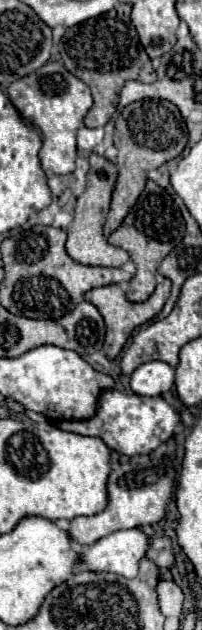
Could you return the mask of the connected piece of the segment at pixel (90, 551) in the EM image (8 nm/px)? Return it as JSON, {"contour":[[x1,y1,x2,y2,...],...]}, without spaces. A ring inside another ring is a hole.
{"contour":[[140,528,118,530,100,538,82,552,84,568,96,572,116,572,124,578,138,574,138,562,146,556,150,538]]}

